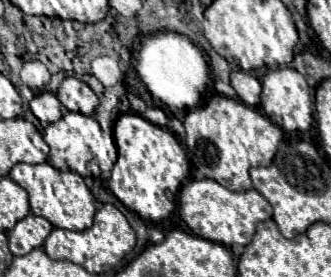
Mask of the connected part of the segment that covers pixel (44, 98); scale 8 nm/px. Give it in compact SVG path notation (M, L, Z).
M41 92L41 94L37 94L37 96L29 102L29 106L31 106L31 112L39 118L41 126L47 126L47 124L51 124L51 122L57 122L57 120L65 114L63 104L61 104L61 102L57 100L57 96L51 94L51 92Z

